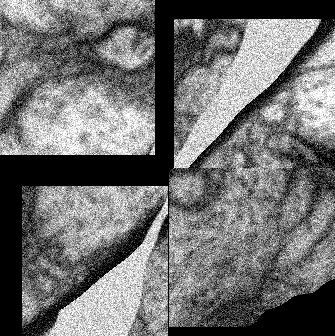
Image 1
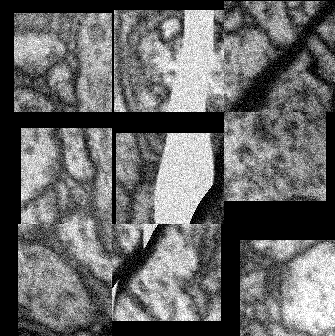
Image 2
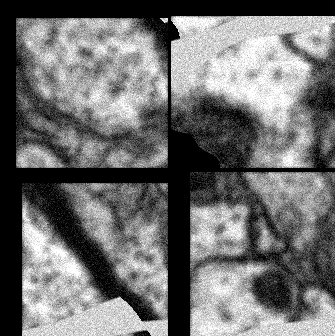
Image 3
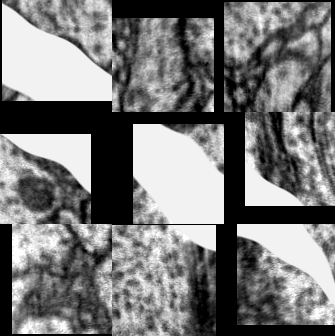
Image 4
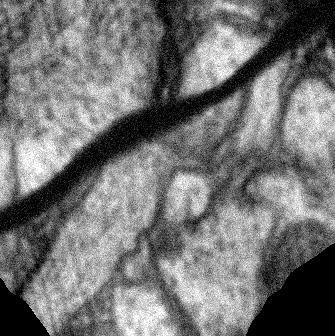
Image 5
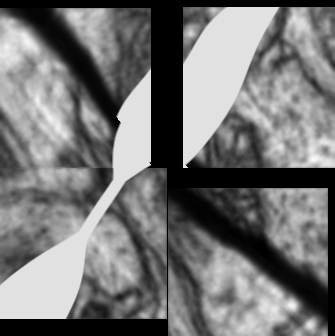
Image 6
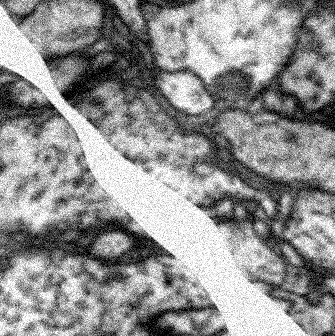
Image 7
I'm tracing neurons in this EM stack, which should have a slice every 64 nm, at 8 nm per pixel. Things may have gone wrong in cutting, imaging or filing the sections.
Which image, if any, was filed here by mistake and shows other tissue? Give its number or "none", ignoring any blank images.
none

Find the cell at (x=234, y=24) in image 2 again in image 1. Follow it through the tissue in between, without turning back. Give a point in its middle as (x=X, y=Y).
(x=280, y=142)

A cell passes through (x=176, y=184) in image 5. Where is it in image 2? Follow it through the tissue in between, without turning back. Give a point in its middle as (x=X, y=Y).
(x=78, y=163)

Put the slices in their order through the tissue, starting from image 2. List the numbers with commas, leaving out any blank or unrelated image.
2, 6, 5, 1, 7, 3, 4

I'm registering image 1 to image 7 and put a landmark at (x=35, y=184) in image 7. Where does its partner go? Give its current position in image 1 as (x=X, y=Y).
(x=100, y=215)

